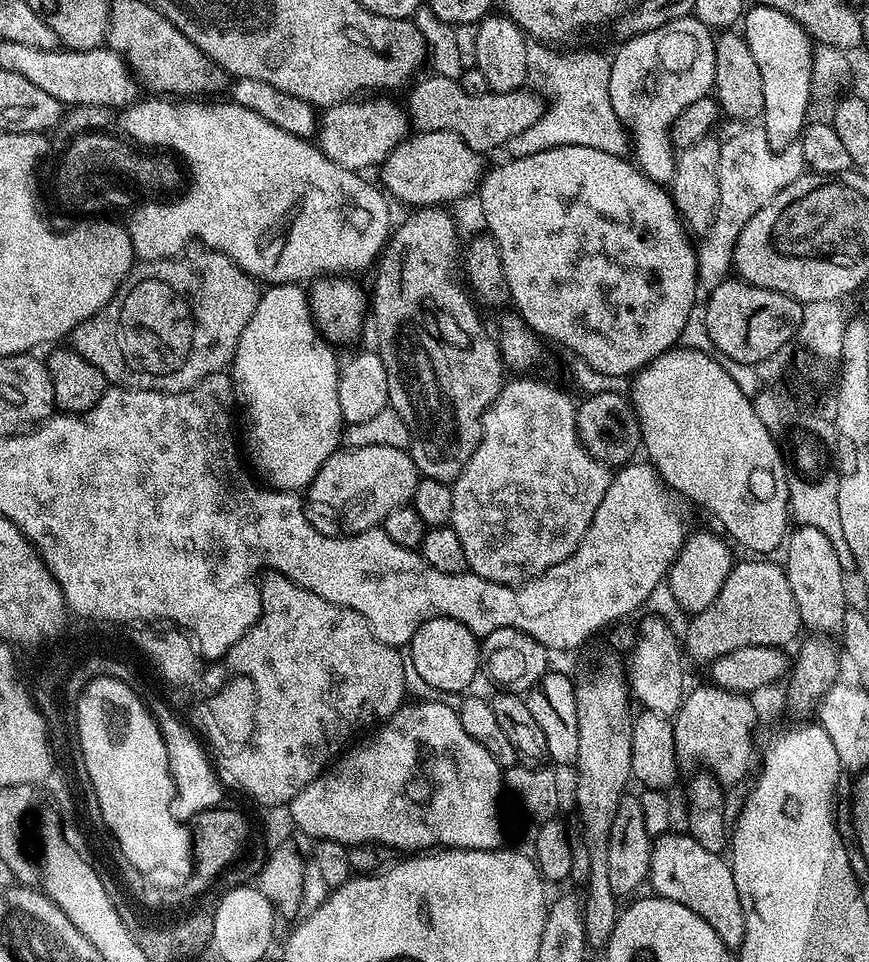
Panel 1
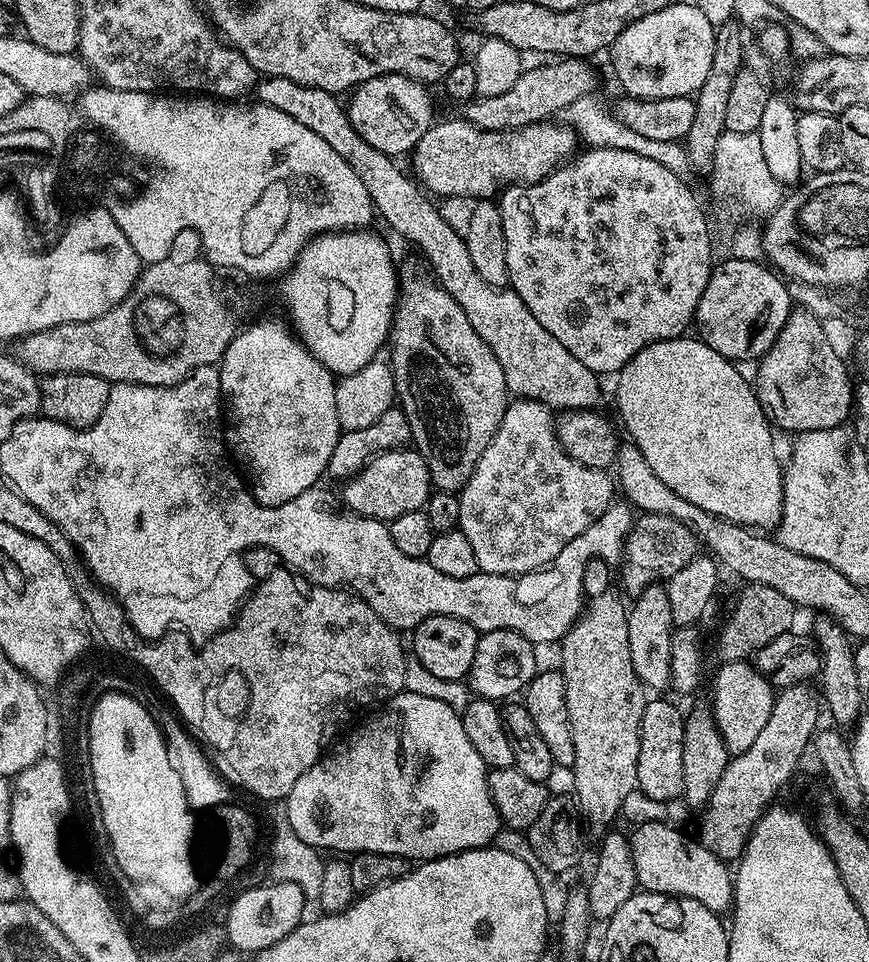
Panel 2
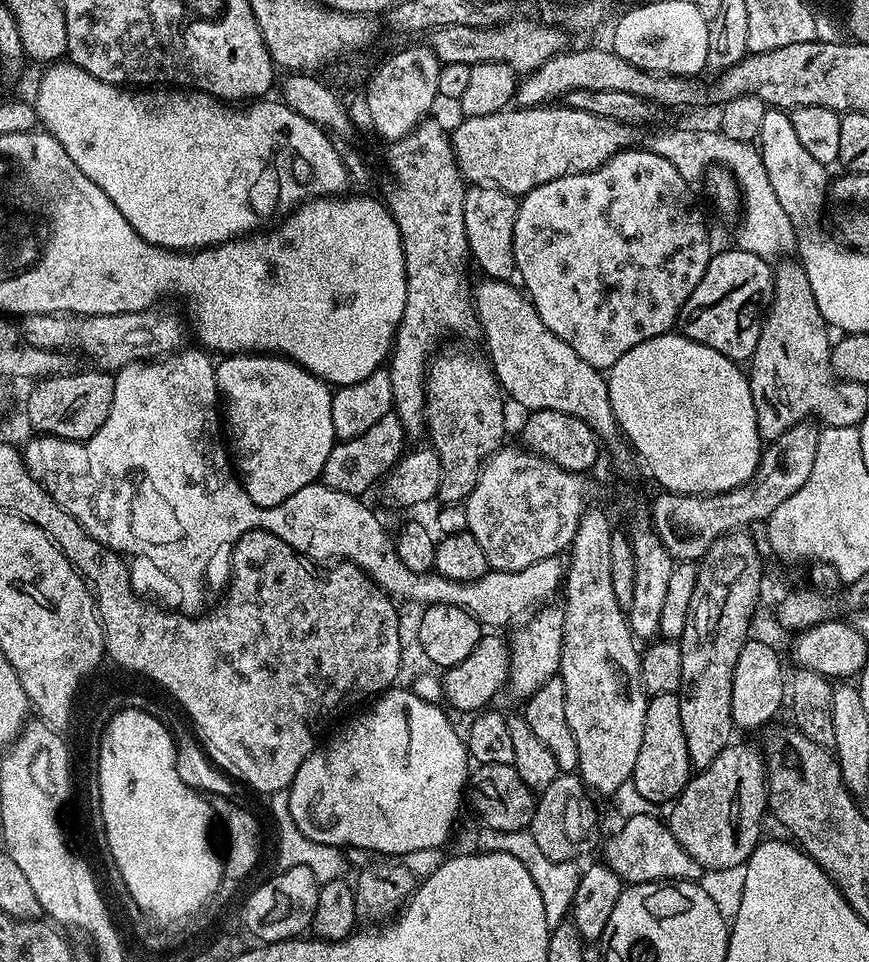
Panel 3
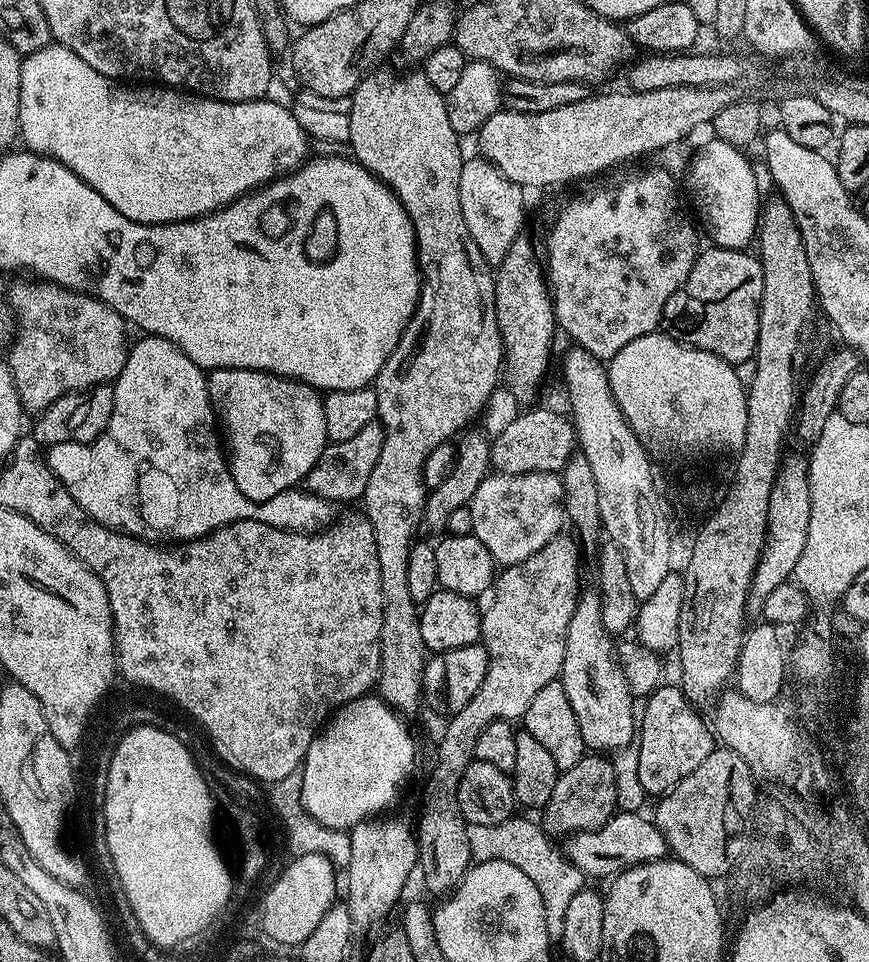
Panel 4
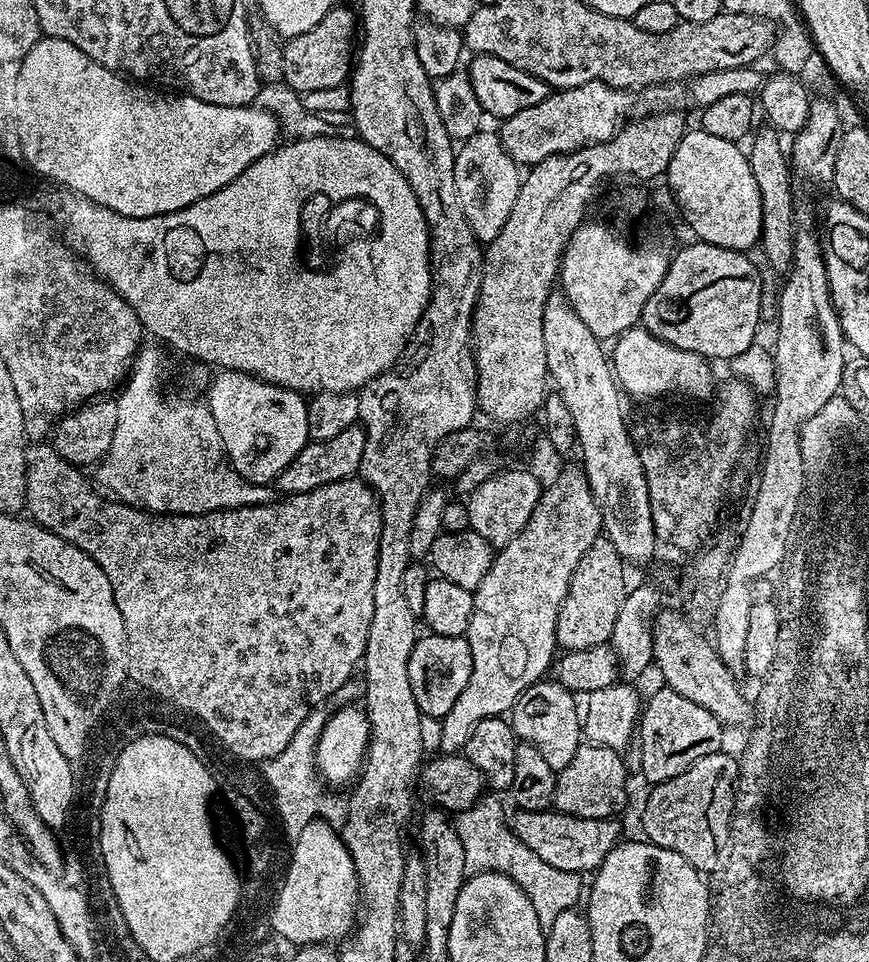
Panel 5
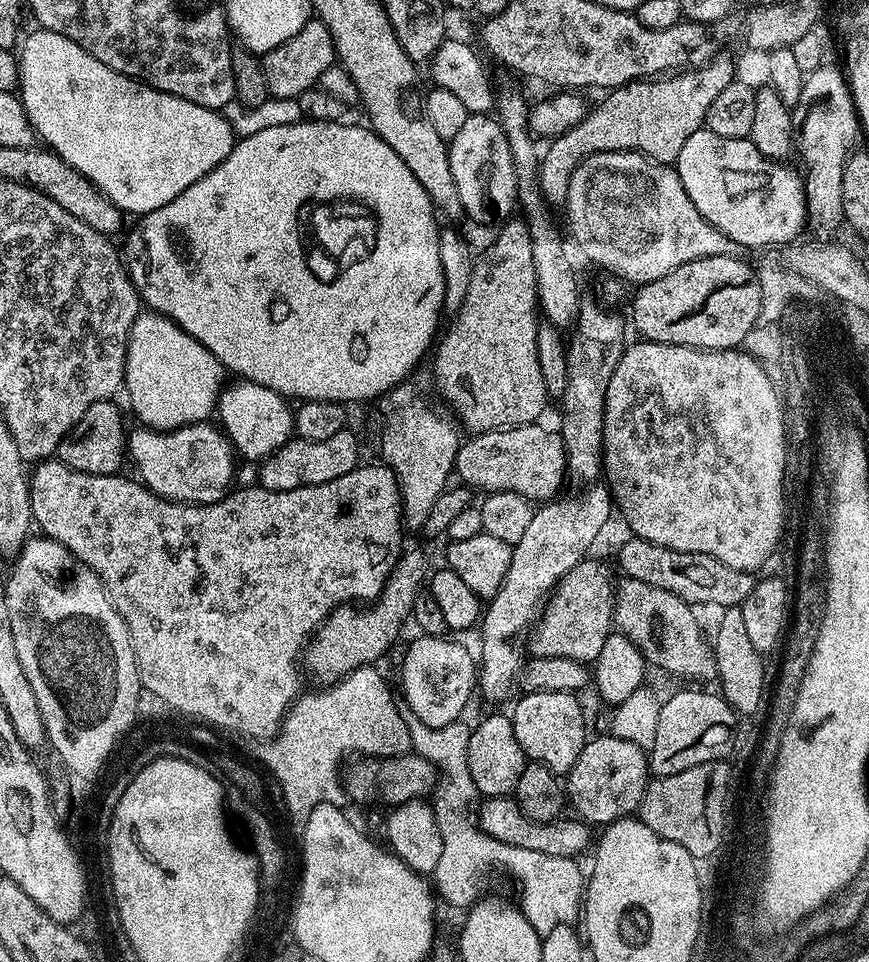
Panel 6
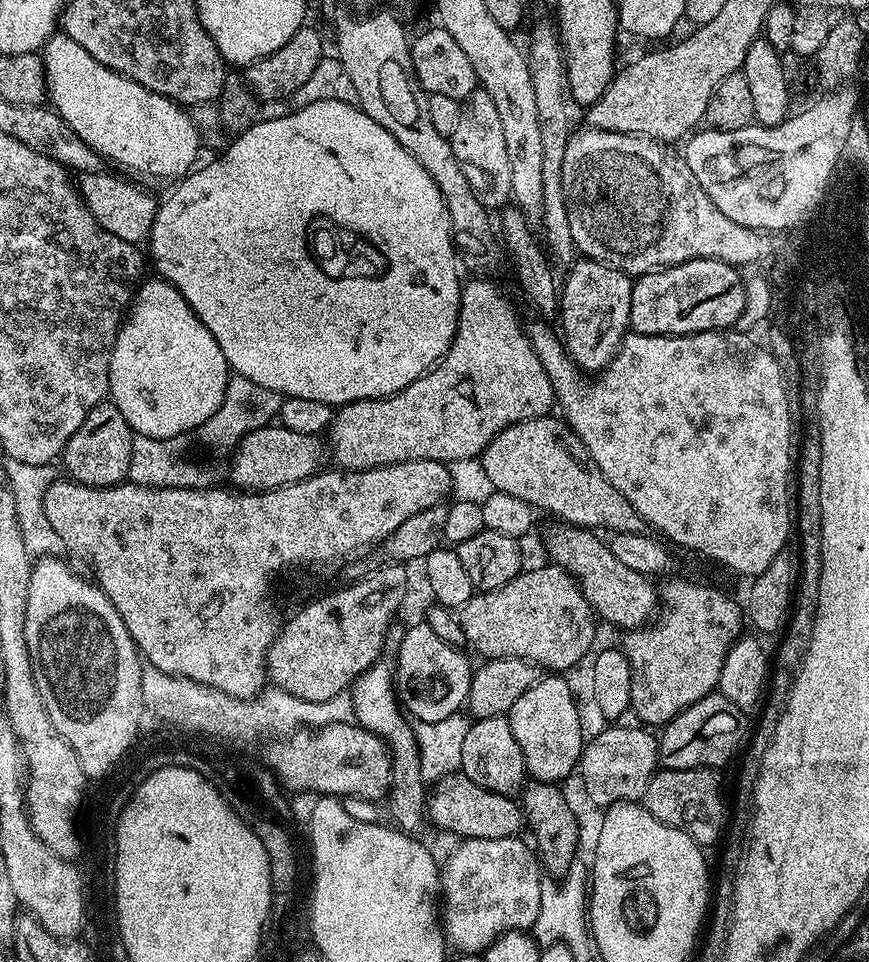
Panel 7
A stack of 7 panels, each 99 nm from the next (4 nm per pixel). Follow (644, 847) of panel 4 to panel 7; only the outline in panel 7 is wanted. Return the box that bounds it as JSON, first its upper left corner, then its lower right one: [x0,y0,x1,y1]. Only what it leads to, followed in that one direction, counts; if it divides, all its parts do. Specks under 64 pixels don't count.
[428,774,526,840]

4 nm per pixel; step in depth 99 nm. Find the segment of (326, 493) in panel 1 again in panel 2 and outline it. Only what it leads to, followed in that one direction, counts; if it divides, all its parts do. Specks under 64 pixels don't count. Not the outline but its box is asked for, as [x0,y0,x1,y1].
[342,446,434,522]

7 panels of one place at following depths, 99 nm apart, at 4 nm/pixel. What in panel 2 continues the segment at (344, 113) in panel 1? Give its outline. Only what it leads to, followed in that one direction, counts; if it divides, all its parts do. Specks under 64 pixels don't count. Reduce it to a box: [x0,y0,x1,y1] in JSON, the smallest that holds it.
[348,75,434,157]

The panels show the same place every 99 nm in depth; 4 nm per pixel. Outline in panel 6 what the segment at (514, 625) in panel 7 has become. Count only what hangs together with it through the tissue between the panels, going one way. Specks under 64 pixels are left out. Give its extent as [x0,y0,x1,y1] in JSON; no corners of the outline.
[531,558,614,662]

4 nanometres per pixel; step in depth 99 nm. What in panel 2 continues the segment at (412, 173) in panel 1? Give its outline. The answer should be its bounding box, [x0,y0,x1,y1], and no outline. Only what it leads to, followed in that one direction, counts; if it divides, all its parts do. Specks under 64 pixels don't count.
[410,120,578,198]

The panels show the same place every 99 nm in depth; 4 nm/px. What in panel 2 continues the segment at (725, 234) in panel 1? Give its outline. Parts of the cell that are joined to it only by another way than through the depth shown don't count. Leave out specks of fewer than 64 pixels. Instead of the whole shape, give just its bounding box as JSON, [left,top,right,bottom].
[710,131,786,216]

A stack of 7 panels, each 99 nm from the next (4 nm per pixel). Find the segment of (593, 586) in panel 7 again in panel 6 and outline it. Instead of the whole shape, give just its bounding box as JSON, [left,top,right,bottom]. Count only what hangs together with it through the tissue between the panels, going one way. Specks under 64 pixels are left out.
[612,579,716,680]

